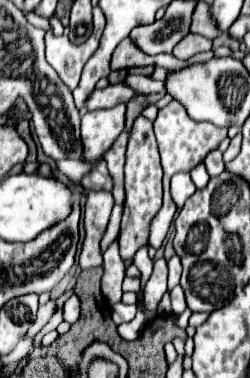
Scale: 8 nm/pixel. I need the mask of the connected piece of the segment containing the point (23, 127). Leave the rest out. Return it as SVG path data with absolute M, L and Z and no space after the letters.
M27 120L19 122L19 124L17 124L17 132L21 134L21 138L23 138L23 140L27 142L27 146L29 146L29 158L27 158L27 162L35 162L35 160L37 160L37 154L35 154L35 142L33 142L31 132L29 132L29 122L27 122Z

